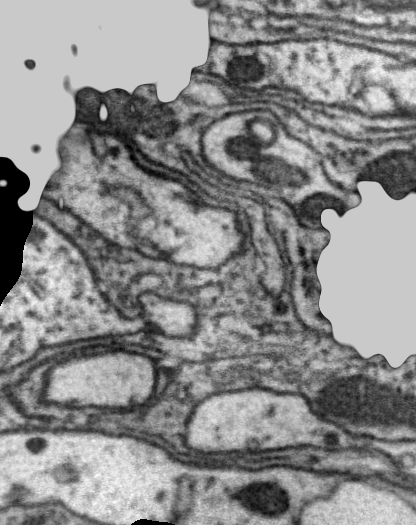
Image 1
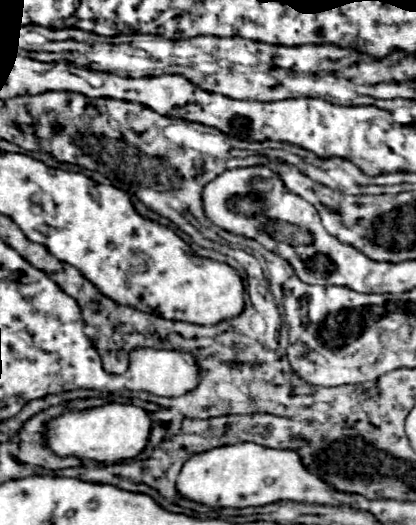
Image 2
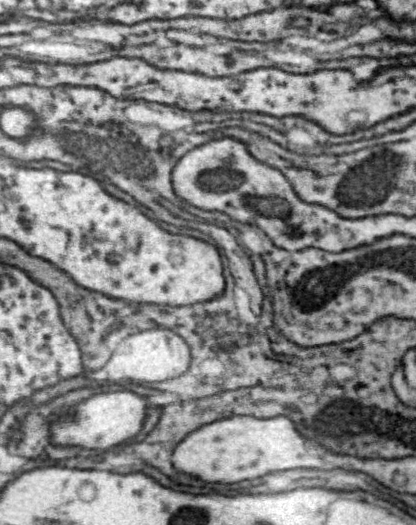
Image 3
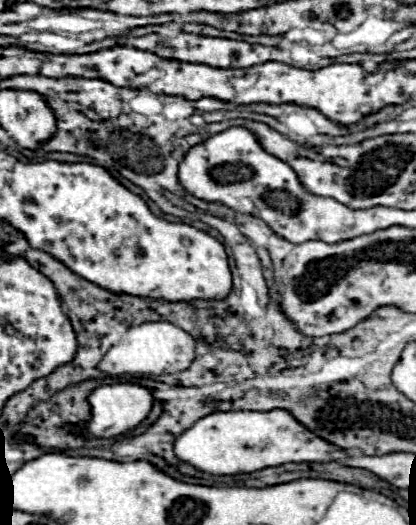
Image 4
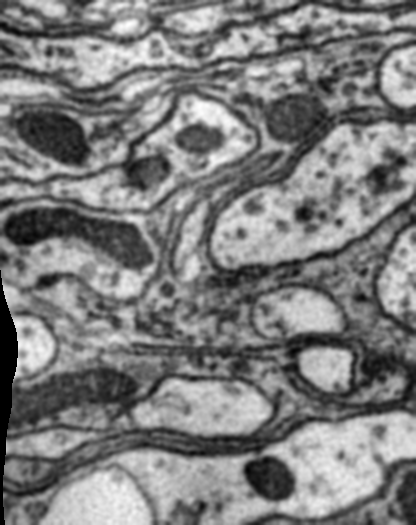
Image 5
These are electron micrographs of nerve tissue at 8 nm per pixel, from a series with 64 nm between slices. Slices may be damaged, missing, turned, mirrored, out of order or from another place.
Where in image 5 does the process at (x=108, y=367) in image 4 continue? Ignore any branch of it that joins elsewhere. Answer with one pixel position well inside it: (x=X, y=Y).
(x=288, y=312)

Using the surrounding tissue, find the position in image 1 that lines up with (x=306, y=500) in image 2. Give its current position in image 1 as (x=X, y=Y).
(x=320, y=442)

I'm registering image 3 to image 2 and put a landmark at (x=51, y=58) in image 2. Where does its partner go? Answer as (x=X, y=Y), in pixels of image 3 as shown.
(x=4, y=53)

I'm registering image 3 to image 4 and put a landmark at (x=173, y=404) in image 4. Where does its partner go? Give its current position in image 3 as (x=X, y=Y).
(x=174, y=412)

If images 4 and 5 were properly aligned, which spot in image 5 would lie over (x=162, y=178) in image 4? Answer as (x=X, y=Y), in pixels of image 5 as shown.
(x=277, y=141)

